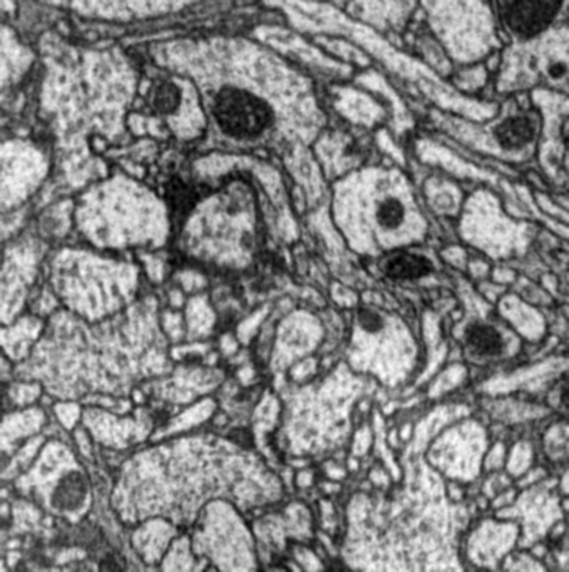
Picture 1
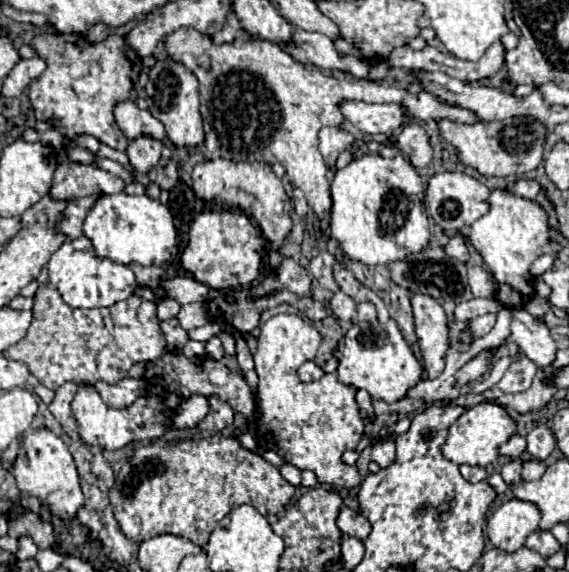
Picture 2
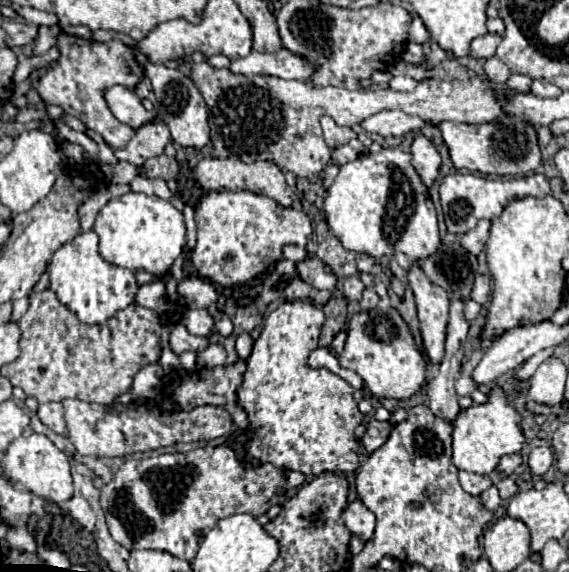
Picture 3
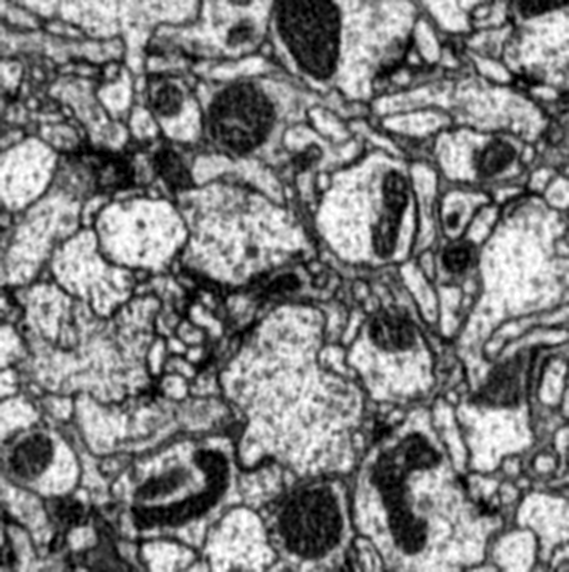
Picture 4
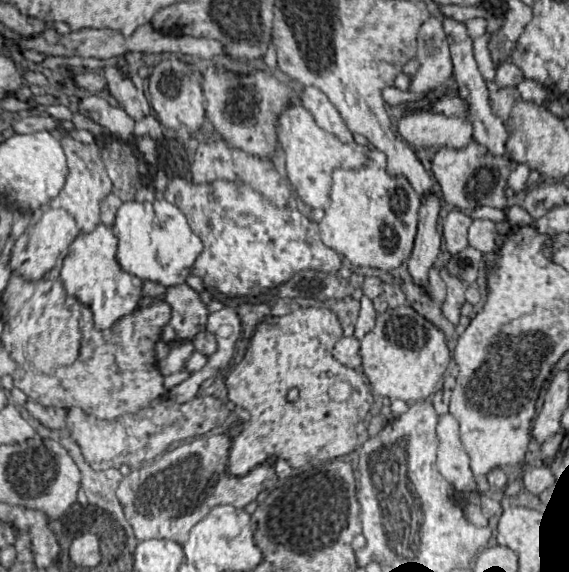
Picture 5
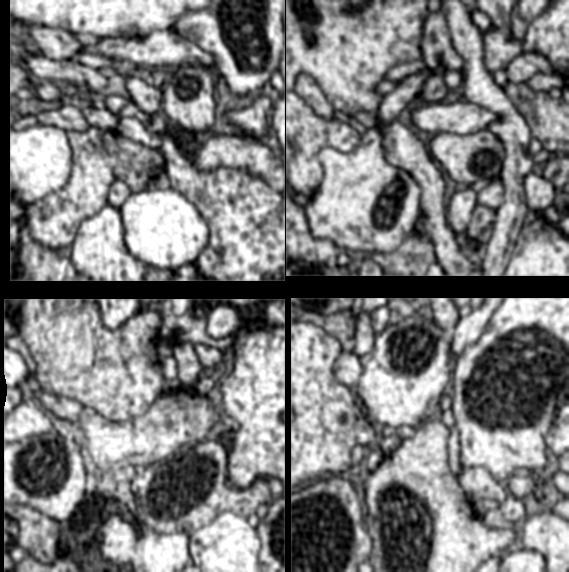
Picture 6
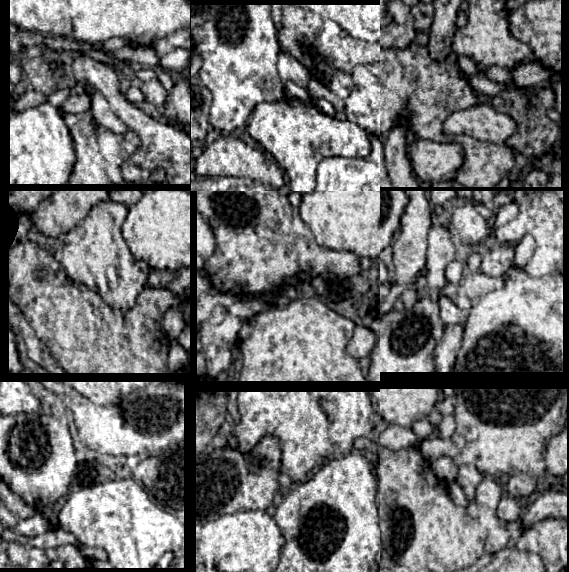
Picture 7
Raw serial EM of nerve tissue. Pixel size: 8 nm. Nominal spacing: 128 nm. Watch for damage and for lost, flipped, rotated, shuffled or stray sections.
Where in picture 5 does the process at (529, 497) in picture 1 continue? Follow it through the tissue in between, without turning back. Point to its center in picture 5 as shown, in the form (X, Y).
(531, 535)

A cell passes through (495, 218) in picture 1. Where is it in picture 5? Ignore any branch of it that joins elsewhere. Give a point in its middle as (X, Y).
(528, 325)

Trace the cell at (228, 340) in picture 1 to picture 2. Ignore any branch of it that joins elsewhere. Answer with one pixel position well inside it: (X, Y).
(214, 347)

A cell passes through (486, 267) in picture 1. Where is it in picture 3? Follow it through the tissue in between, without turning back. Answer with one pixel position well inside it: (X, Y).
(481, 291)

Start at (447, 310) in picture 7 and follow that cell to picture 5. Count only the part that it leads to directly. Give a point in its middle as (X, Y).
(438, 290)

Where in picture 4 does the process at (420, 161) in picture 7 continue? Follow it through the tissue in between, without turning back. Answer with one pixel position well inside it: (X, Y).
(467, 157)

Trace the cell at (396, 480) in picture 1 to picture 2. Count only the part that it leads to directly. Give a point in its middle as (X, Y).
(363, 399)

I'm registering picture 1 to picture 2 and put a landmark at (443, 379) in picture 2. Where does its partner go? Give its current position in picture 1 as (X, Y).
(444, 372)

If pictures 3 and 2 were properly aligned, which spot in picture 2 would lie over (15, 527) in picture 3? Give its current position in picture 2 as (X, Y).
(23, 532)

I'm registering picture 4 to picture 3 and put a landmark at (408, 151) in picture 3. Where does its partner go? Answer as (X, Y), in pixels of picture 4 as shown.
(406, 156)

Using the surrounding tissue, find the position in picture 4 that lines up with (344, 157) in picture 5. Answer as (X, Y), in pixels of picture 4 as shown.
(337, 154)

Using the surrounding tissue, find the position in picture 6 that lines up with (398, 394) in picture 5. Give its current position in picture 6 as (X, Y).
(397, 418)

